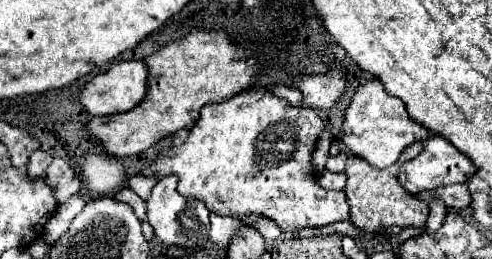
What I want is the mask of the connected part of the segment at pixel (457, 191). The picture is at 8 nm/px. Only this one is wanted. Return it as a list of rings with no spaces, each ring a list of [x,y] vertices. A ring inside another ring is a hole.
[[[467,184],[443,186],[437,190],[429,190],[429,194],[417,194],[417,198],[421,198],[425,204],[429,204],[433,200],[441,200],[447,208],[453,208],[453,210],[461,210],[461,208],[469,206],[469,202],[471,202],[471,194],[467,190]]]

